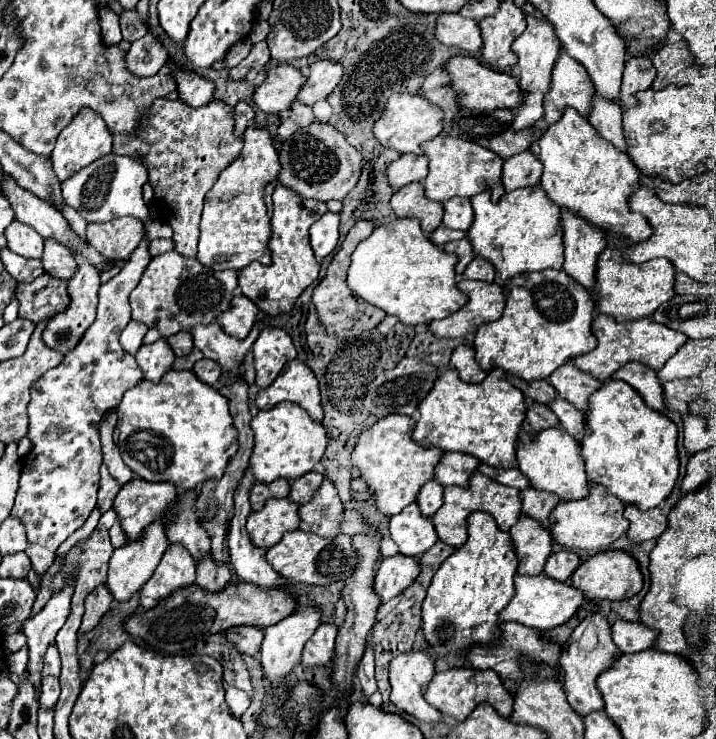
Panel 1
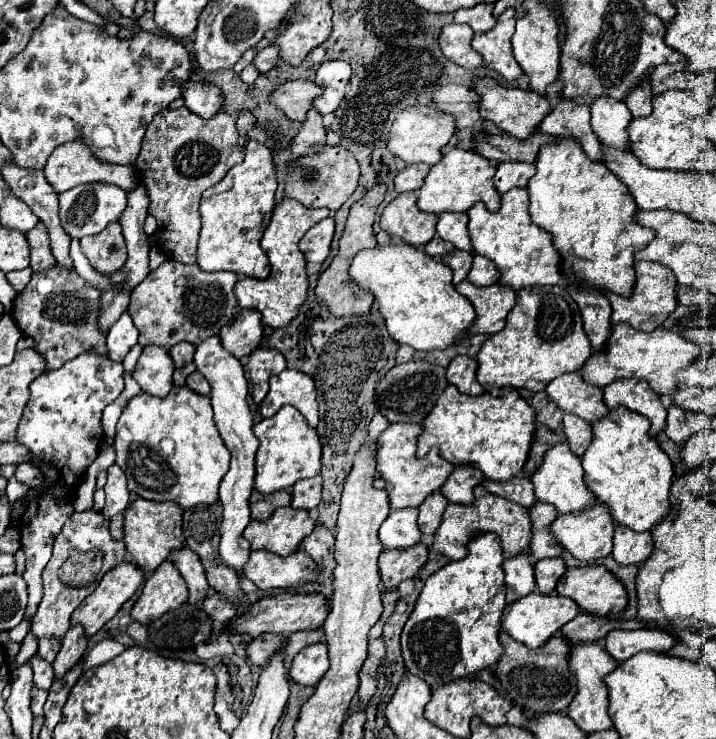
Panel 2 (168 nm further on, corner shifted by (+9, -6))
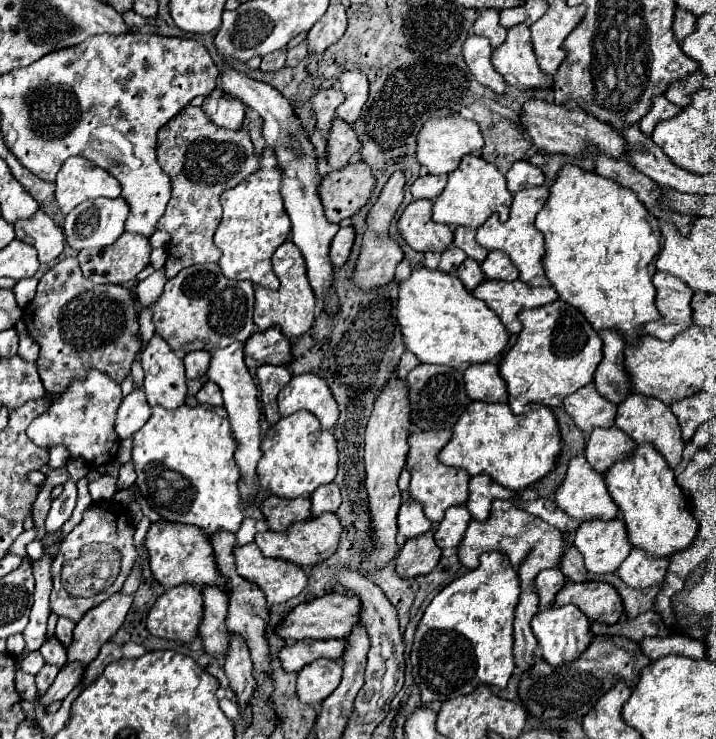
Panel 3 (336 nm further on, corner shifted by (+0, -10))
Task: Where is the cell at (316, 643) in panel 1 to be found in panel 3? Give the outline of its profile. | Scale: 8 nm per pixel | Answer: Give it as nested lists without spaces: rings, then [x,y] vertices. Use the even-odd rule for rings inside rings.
[[[323,658],[305,666],[297,678],[297,698],[303,704],[323,702],[341,682],[341,666],[341,662],[329,662]]]

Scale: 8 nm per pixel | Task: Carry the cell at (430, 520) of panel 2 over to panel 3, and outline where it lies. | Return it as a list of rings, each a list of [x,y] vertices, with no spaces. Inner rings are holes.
[[[453,506],[445,512],[445,518],[435,530],[435,542],[439,548],[457,548],[463,540],[463,534],[471,522],[471,514],[465,506]]]

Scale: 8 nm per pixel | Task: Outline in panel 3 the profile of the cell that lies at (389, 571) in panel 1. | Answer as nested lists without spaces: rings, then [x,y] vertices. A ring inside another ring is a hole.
[[[421,534],[409,538],[397,556],[397,574],[403,578],[415,578],[429,574],[441,558],[441,550],[435,544],[433,534]]]

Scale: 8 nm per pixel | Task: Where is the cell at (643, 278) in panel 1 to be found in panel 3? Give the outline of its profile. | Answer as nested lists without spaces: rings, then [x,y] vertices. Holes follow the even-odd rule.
[[[657,272],[653,276],[653,284],[657,288],[655,306],[661,314],[661,320],[645,324],[643,332],[659,340],[671,340],[693,324],[693,290],[679,278],[673,278],[673,274],[665,272]]]

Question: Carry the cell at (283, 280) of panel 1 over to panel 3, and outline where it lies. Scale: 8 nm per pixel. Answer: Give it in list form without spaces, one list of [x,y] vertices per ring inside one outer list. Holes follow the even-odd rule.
[[[285,242],[275,250],[273,272],[281,280],[281,288],[277,292],[273,292],[269,288],[255,286],[255,314],[253,314],[255,326],[259,332],[269,330],[271,326],[279,326],[287,338],[299,338],[313,324],[317,300],[315,300],[313,290],[307,286],[309,282],[307,282],[307,274],[305,274],[305,262],[293,242]]]

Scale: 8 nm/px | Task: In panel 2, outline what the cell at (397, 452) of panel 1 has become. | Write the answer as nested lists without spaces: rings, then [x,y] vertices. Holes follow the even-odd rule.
[[[390,424],[380,438],[376,440],[376,470],[386,482],[386,494],[390,498],[390,510],[398,508],[416,508],[424,498],[444,484],[448,474],[452,472],[452,464],[444,458],[416,458],[416,438],[420,434],[422,426],[418,424]]]

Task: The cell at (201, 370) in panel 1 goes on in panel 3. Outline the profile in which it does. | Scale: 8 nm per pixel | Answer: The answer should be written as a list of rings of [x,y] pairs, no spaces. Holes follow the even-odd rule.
[[[207,382],[199,392],[197,392],[197,400],[199,404],[209,404],[209,406],[223,406],[223,398],[221,398],[221,390],[215,382]]]

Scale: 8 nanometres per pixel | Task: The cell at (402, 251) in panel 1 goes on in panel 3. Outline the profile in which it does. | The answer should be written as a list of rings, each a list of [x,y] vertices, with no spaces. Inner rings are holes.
[[[423,266],[415,268],[411,278],[401,282],[397,320],[403,328],[407,350],[413,352],[419,362],[459,368],[463,364],[499,362],[507,352],[507,328],[485,302],[461,286],[455,274],[427,270]]]

